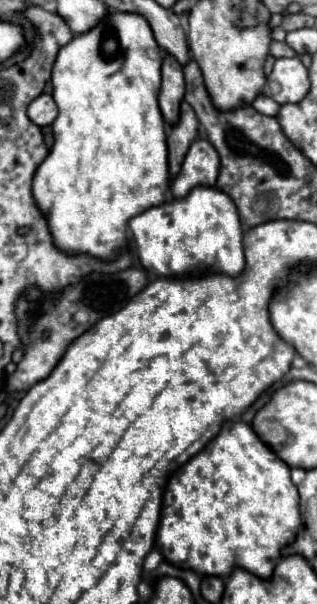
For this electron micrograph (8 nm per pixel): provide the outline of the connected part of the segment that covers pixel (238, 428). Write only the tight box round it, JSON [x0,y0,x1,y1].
[157,420,299,578]

